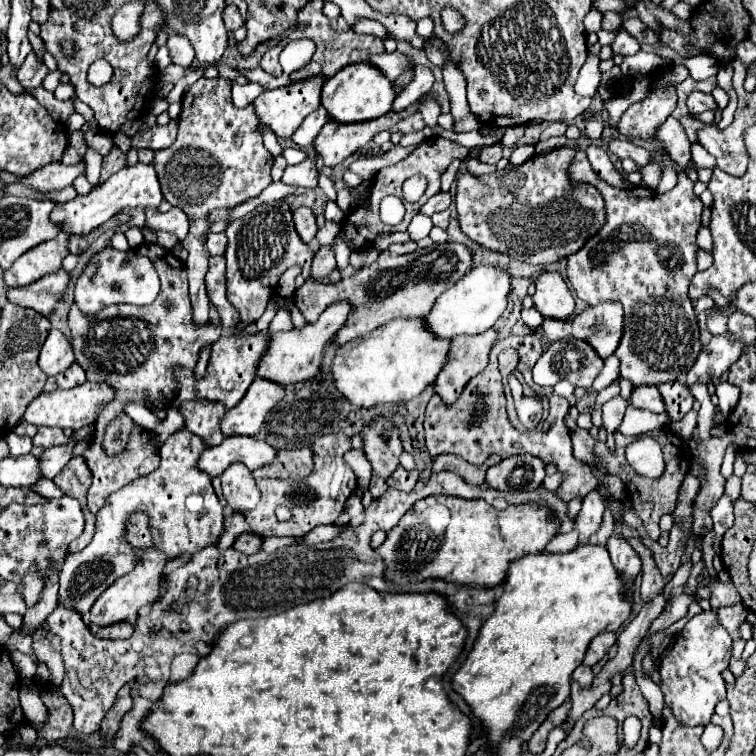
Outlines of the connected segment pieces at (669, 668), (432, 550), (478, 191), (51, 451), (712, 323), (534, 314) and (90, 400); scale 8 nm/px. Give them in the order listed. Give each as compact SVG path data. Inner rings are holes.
M700 612L686 622L676 634L672 652L660 662L660 688L664 694L664 706L670 706L676 720L688 726L708 724L714 706L726 698L726 682L722 672L728 670L732 658L732 638L716 620L716 612Z
M440 494L418 500L388 532L376 552L384 558L386 578L394 584L444 578L446 582L494 588L504 582L512 560L542 552L558 530L560 520L540 504L524 502L496 510L482 498L466 500Z
M556 148L546 154L534 154L520 166L508 164L504 170L474 176L470 172L458 174L456 180L456 208L462 232L476 244L508 254L528 264L552 264L578 252L604 226L604 198L592 184L578 184L568 176L568 164L576 156L576 148Z
M68 438L68 444L62 444L62 446L56 446L56 448L48 448L40 456L42 474L52 480L58 472L62 472L62 468L72 460L72 456L74 456L72 452L74 452L76 444L78 444L76 438Z
M714 313L707 319L707 328L713 335L721 335L727 331L728 317Z
M536 308L522 310L522 320L524 320L524 324L530 326L530 328L540 328L540 326L542 326L542 314L540 314Z
M84 382L72 390L56 390L48 394L40 394L30 402L30 406L24 412L24 420L36 426L58 426L58 428L70 428L80 430L82 426L90 426L96 422L104 406L114 398L114 388L108 388L104 382Z

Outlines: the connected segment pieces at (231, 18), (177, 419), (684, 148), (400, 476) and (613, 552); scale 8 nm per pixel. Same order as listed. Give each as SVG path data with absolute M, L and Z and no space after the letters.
M228 4L224 8L224 24L226 24L228 32L234 32L244 24L244 20L240 18L240 12L238 12L238 8L234 4Z
M168 408L168 414L166 414L166 418L164 418L164 422L158 426L158 428L154 428L152 432L156 434L156 442L158 442L158 446L170 436L170 434L174 434L176 430L180 430L184 426L184 420L182 420L182 414L180 414L180 410L176 410L176 408Z
M668 118L656 132L656 138L664 144L664 150L672 156L672 160L678 162L680 168L688 168L690 160L690 140L682 128L682 124L676 118Z
M398 466L388 478L388 486L402 492L412 492L416 482L418 482L418 470L404 470L402 466Z
M612 534L608 538L608 544L606 544L608 552L610 552L610 558L616 566L616 570L620 572L622 580L628 582L628 584L634 584L636 578L640 578L640 556L636 556L636 552L632 552L632 546L628 544L628 540L624 540L624 536L620 534Z

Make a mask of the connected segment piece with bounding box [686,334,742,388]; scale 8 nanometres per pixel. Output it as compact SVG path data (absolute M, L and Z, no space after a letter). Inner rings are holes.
M728 334L724 336L714 336L710 340L710 344L706 348L702 348L698 360L696 360L696 368L692 368L688 372L686 384L688 388L702 382L702 384L710 384L710 382L718 382L728 368L732 366L732 362L740 356L742 346L736 342L730 342Z

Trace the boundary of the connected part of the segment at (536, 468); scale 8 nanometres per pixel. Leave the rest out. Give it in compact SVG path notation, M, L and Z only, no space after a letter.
M508 456L486 472L486 482L490 488L498 488L502 492L536 490L538 486L542 486L542 480L546 476L544 468L546 464L536 456Z

